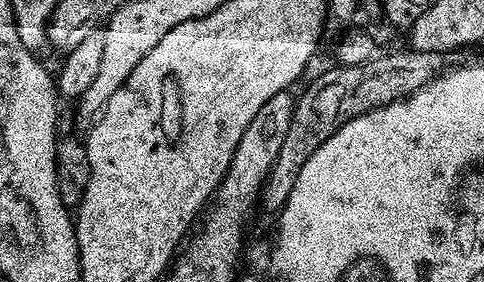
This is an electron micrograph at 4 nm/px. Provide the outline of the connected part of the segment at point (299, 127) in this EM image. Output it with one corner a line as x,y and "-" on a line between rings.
409,47
404,51
371,57
356,65
339,65
318,76
295,100
292,121
284,137
284,144
270,169
260,194
261,208
279,212
296,185
300,170
312,153
326,142
344,123
369,113
373,109
390,105
416,90
422,89
441,74
446,67
445,54
436,51
416,51

